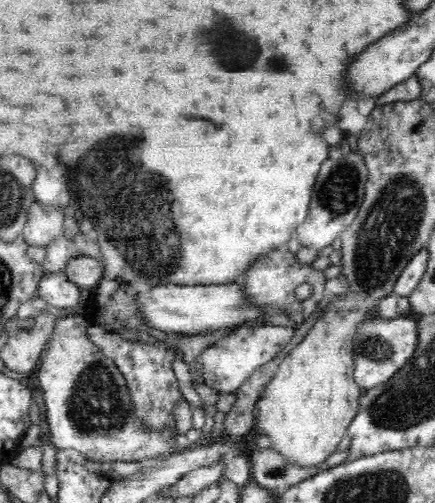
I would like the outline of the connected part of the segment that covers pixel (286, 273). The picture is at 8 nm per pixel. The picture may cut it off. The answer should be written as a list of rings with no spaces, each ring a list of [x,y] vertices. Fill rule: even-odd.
[[[279,249],[279,251],[273,251],[273,253],[267,253],[267,257],[261,257],[253,267],[251,271],[247,273],[247,277],[243,277],[241,281],[237,283],[243,283],[247,285],[247,293],[251,293],[253,301],[257,301],[259,305],[271,305],[271,307],[279,307],[279,309],[287,309],[289,311],[289,317],[291,321],[295,321],[297,325],[301,327],[307,327],[313,317],[319,313],[321,305],[329,299],[329,293],[325,289],[325,283],[327,283],[327,277],[323,273],[323,269],[317,269],[313,265],[301,265],[297,261],[297,255],[289,253],[287,249]],[[303,283],[309,283],[313,287],[313,293],[309,299],[305,301],[299,301],[295,297],[295,289]]]

